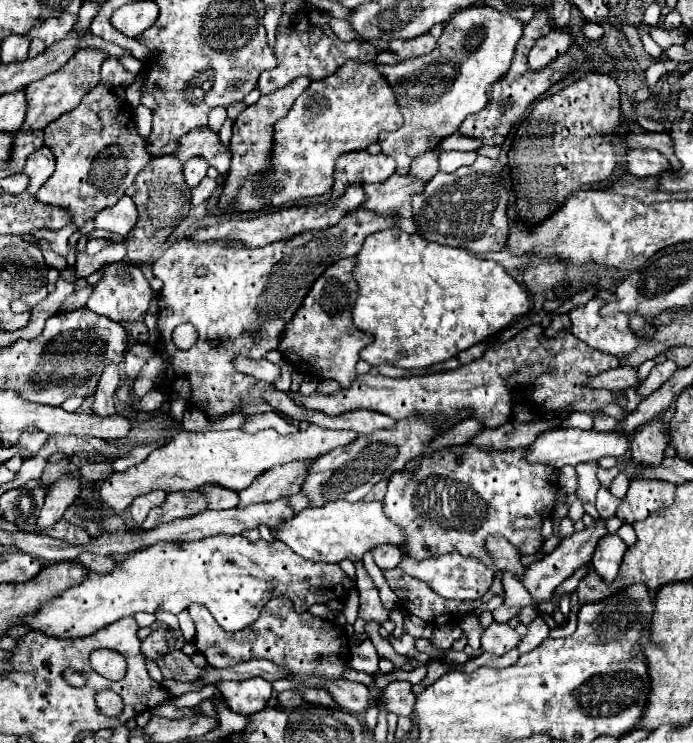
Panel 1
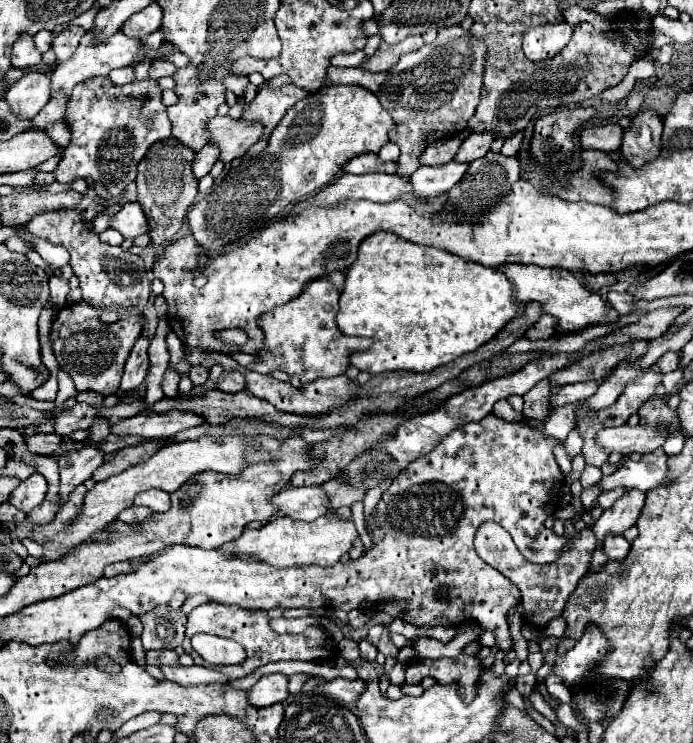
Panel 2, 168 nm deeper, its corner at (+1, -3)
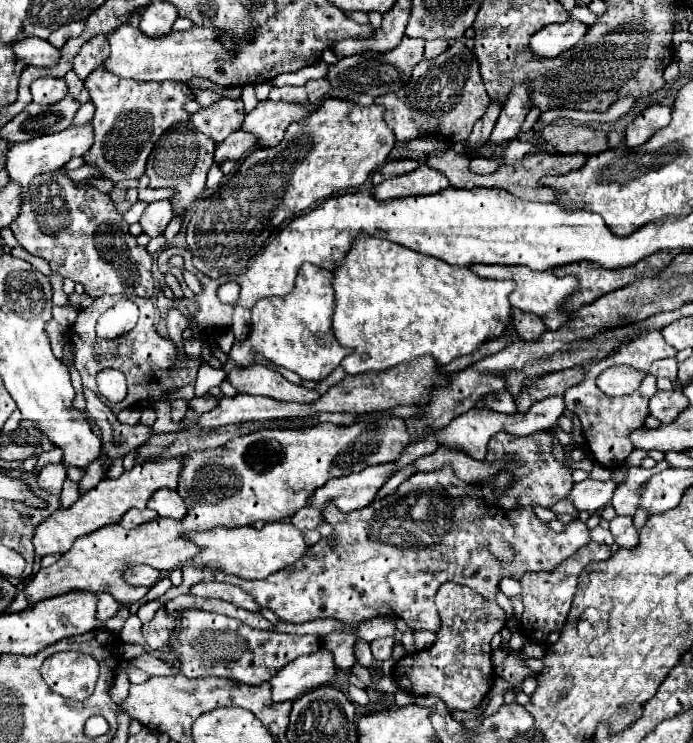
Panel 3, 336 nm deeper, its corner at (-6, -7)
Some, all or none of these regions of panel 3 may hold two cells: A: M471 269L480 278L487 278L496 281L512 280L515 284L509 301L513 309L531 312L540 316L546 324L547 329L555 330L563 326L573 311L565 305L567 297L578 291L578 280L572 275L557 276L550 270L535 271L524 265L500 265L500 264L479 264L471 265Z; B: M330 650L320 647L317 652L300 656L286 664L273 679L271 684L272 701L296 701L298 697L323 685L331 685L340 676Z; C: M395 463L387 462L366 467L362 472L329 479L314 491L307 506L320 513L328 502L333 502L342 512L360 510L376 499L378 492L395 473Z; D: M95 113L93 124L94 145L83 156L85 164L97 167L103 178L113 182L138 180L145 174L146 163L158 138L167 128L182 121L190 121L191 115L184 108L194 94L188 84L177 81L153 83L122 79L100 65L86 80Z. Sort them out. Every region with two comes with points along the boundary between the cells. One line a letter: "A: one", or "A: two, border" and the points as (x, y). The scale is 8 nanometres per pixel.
A: one
B: one
C: one
D: one

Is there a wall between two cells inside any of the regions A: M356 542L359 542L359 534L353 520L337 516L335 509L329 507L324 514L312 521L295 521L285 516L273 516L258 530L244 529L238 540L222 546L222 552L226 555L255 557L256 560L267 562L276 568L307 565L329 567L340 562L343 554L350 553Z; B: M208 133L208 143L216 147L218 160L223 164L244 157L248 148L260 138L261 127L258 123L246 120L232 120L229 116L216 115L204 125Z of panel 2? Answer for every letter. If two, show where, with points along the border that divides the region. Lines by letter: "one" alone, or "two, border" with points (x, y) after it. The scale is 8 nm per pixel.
A: one
B: one

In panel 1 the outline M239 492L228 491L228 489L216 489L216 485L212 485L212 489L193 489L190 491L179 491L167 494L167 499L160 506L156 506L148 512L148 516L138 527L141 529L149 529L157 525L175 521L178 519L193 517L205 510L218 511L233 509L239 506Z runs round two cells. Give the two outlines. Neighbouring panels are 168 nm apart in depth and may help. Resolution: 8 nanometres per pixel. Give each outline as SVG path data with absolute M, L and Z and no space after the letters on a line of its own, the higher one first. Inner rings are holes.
M212 485L212 489L193 489L195 494L204 496L205 510L218 511L233 509L239 506L239 492L228 491L228 489L216 489L216 485Z
M172 492L167 494L167 499L162 505L148 512L148 516L138 527L149 529L170 521L193 517L205 511L206 505L204 496L195 494L195 492Z

